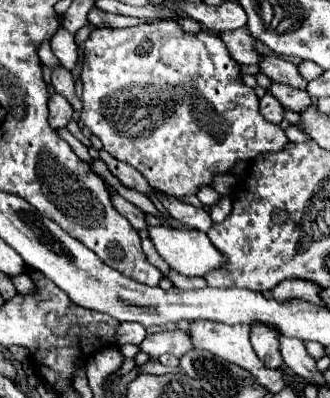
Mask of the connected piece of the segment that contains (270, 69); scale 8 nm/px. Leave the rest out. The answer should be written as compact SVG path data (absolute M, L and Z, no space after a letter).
M262 56L258 62L258 68L262 74L266 74L272 80L290 84L294 88L306 88L306 80L298 74L296 66L290 60L278 58L278 56Z

